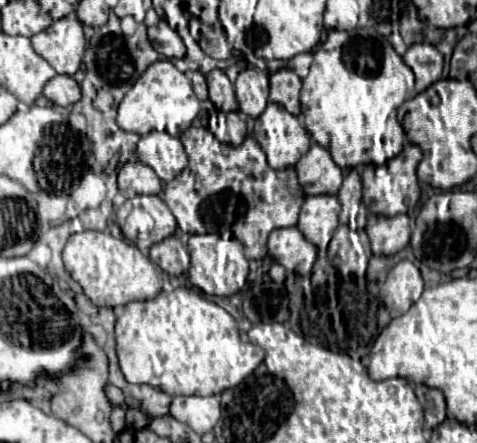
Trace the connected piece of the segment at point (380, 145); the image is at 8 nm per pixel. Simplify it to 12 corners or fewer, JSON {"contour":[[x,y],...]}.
{"contour":[[374,29],[330,31],[300,101],[340,169],[374,165],[386,215],[420,199],[396,109],[412,69]]}

